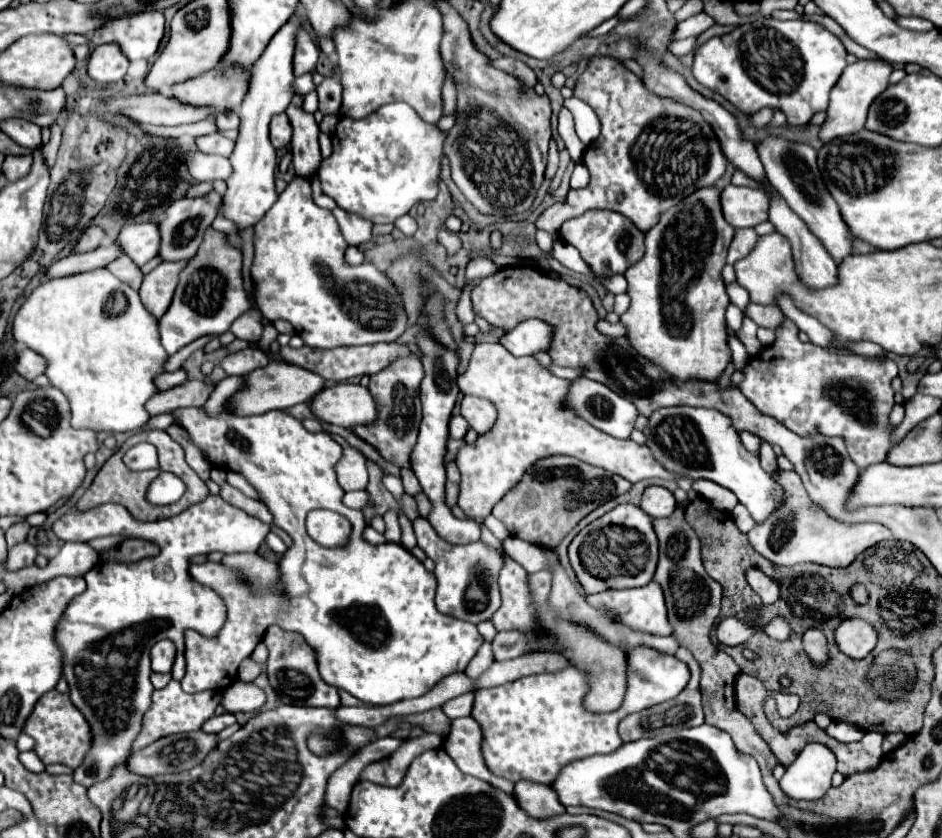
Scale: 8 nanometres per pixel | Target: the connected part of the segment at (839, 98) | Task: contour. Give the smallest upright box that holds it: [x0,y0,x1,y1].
[819,61,891,143]

